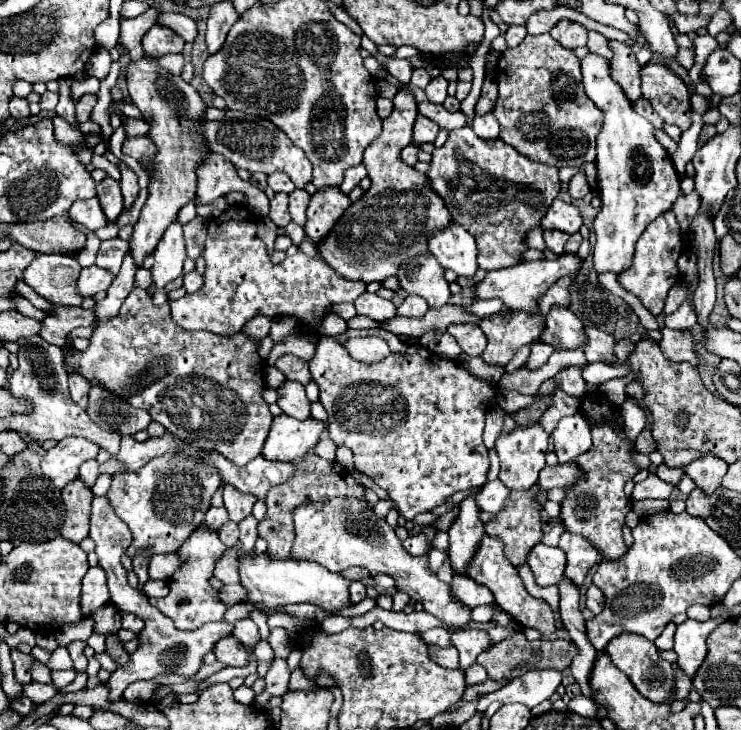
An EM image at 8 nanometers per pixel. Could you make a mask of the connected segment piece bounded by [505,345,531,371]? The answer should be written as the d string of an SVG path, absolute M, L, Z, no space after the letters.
M525 345L525 347L521 347L515 355L513 355L513 359L507 363L507 371L515 371L515 369L519 369L523 363L525 363L525 359L529 357L529 351L531 351L531 345Z

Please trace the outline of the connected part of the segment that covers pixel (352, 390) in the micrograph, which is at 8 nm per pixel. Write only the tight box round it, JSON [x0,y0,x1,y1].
[309,329,499,521]

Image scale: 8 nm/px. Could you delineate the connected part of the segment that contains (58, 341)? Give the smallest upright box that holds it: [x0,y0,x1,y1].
[41,307,97,345]

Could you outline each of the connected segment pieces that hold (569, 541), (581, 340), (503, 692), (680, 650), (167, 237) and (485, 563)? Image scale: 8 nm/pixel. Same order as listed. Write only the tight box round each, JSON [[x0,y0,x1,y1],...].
[[559,531,603,587],[539,307,587,349],[477,669,563,713],[675,619,715,677],[147,221,187,295],[469,535,555,635]]

